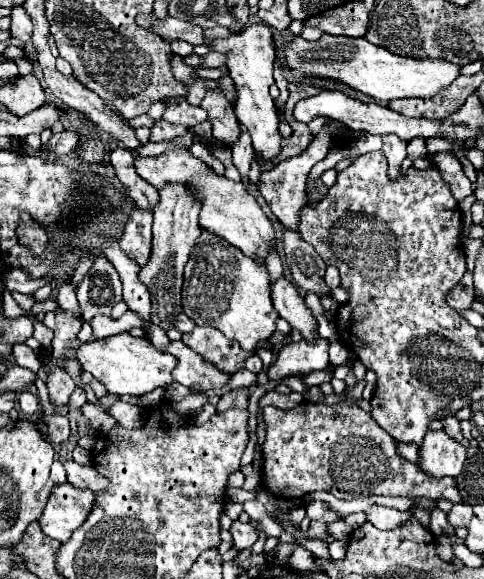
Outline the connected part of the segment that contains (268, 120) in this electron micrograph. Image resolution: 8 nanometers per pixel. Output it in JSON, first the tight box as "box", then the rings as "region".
{"box":[206,25,280,161],"region":[[[248,25],[240,33],[230,35],[228,39],[214,39],[206,43],[212,51],[224,53],[228,75],[232,77],[236,91],[238,91],[238,101],[236,101],[236,117],[242,125],[248,127],[248,133],[252,135],[252,143],[256,153],[260,155],[262,161],[272,161],[280,153],[280,133],[278,133],[278,115],[274,101],[268,93],[268,87],[274,83],[272,77],[272,65],[274,65],[274,41],[272,33],[266,25]]]}

